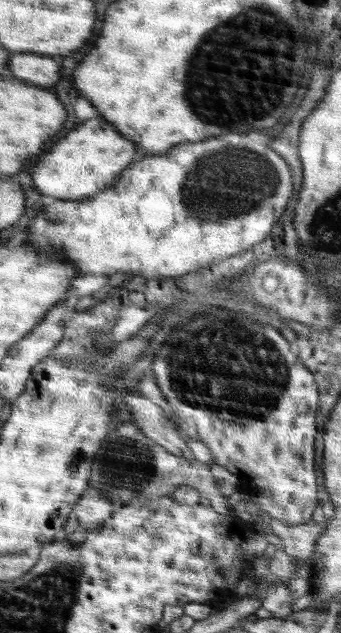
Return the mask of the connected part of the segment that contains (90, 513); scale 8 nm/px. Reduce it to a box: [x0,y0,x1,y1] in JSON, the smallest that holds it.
[72,489,115,533]

